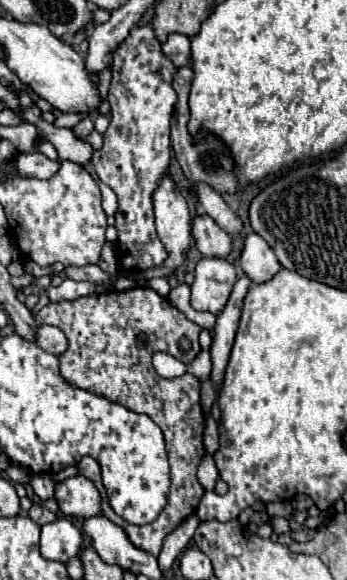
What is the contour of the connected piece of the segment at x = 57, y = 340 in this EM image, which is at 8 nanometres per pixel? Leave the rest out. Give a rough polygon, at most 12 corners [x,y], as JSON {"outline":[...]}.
{"outline":[[38,326],[36,346],[60,356],[68,348],[64,332],[56,326]]}

